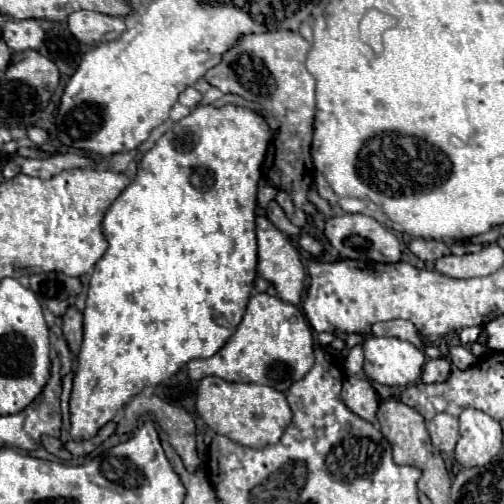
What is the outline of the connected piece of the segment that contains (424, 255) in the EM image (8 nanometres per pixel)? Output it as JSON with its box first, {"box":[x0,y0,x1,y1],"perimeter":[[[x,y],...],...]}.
{"box":[408,240,450,260],"perimeter":[[[412,240],[408,244],[408,248],[420,258],[420,260],[438,260],[440,256],[450,254],[450,248],[444,242],[436,242],[436,240]]]}

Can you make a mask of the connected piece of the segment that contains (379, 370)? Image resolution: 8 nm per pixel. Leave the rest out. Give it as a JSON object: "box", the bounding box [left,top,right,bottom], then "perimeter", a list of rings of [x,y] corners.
{"box":[362,336,426,388],"perimeter":[[[368,336],[362,348],[366,356],[364,372],[370,380],[392,388],[402,388],[420,380],[426,358],[414,344],[400,338]]]}

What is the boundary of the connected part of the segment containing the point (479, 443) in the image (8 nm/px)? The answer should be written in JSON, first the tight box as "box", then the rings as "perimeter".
{"box":[456,408,502,466],"perimeter":[[[466,408],[460,414],[460,434],[456,460],[462,466],[484,466],[502,448],[500,424],[476,408]]]}

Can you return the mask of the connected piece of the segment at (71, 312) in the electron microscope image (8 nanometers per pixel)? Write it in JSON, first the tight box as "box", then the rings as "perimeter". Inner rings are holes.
{"box":[62,306,84,354],"perimeter":[[[70,306],[64,314],[64,324],[62,324],[62,334],[70,344],[70,350],[74,354],[80,352],[80,344],[82,344],[82,334],[84,334],[84,316],[82,312],[78,312],[74,306]]]}

